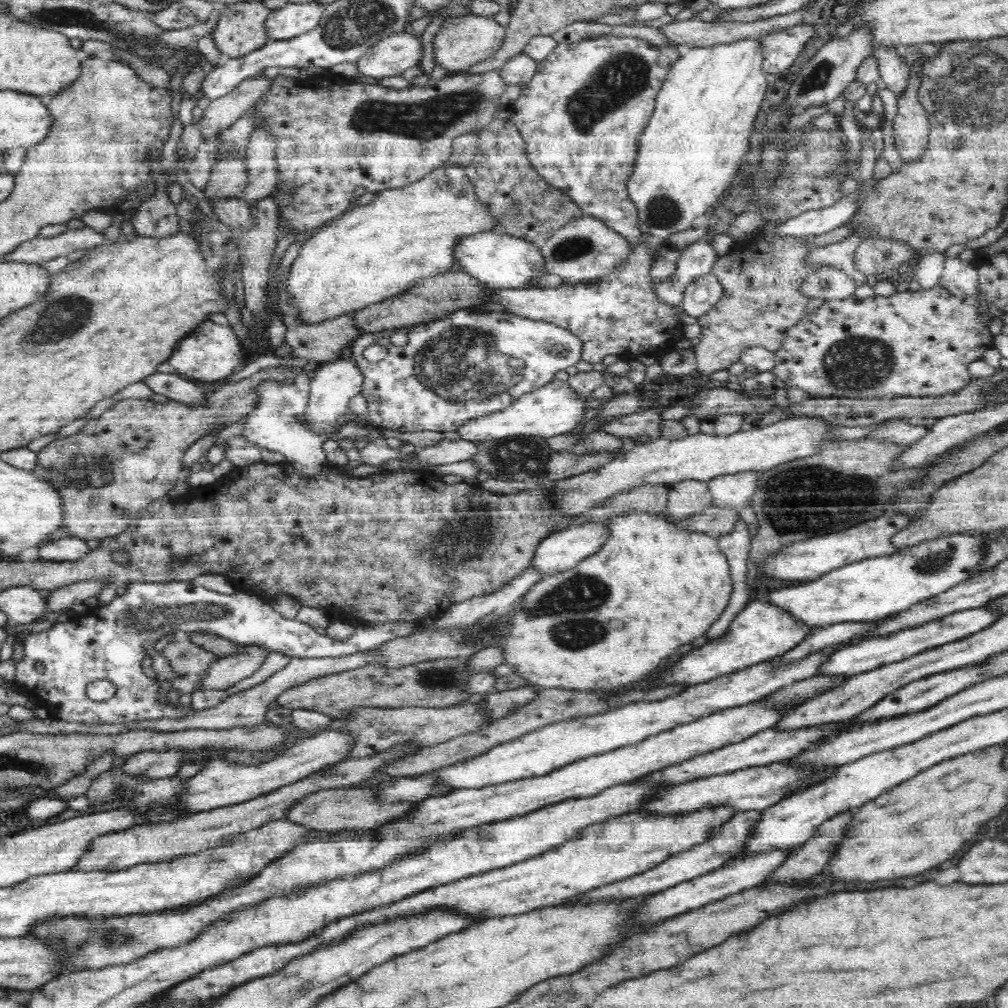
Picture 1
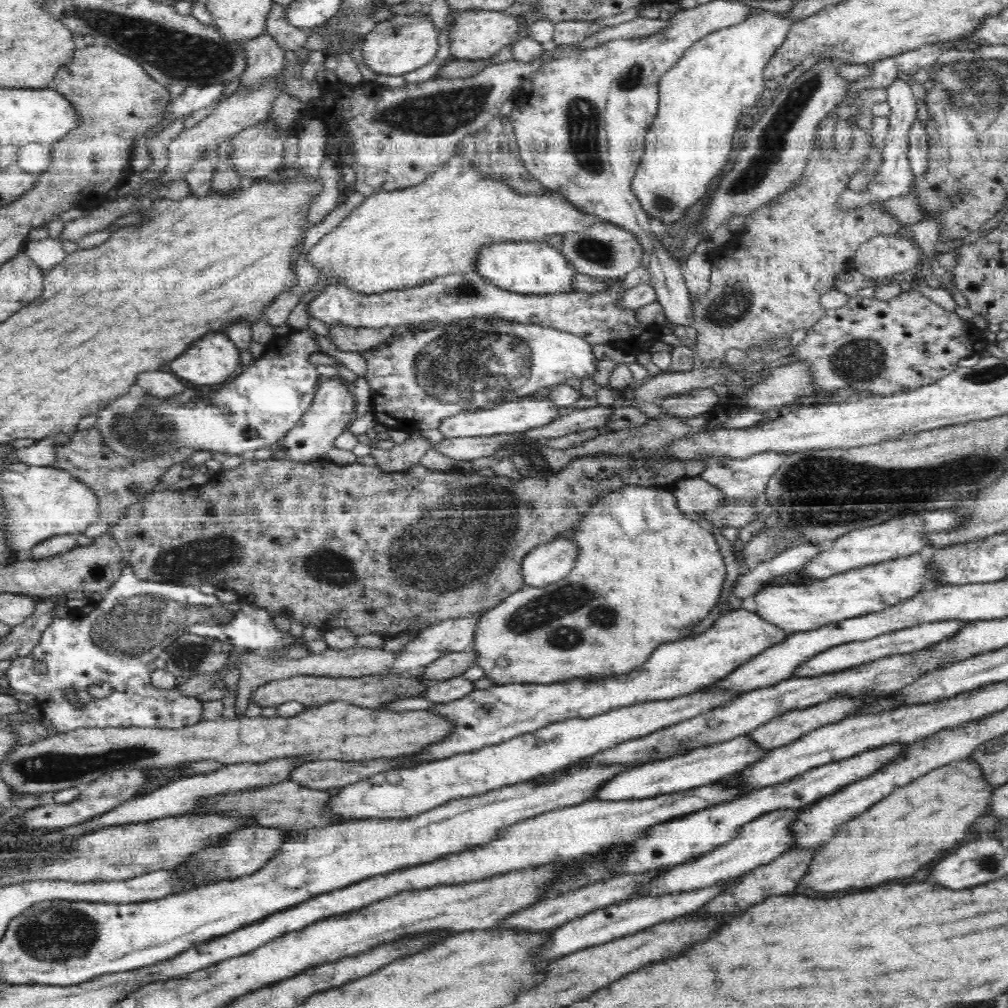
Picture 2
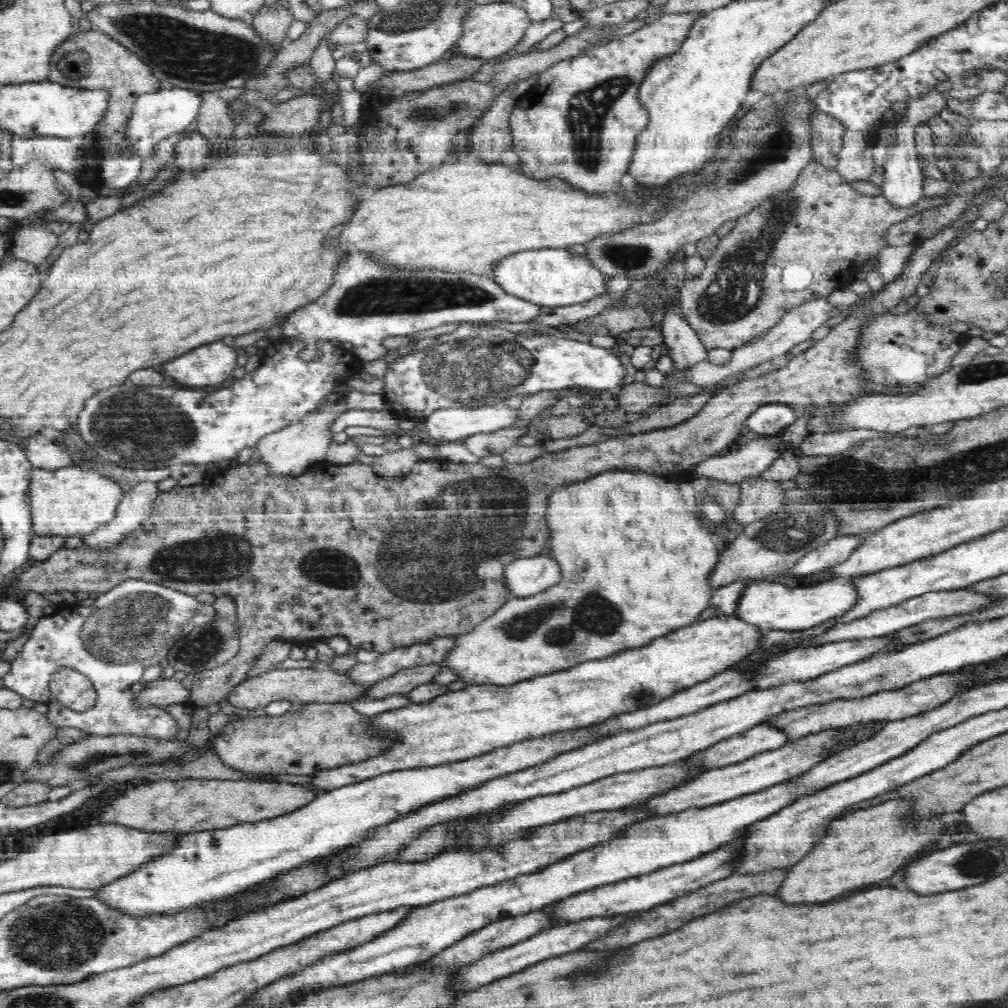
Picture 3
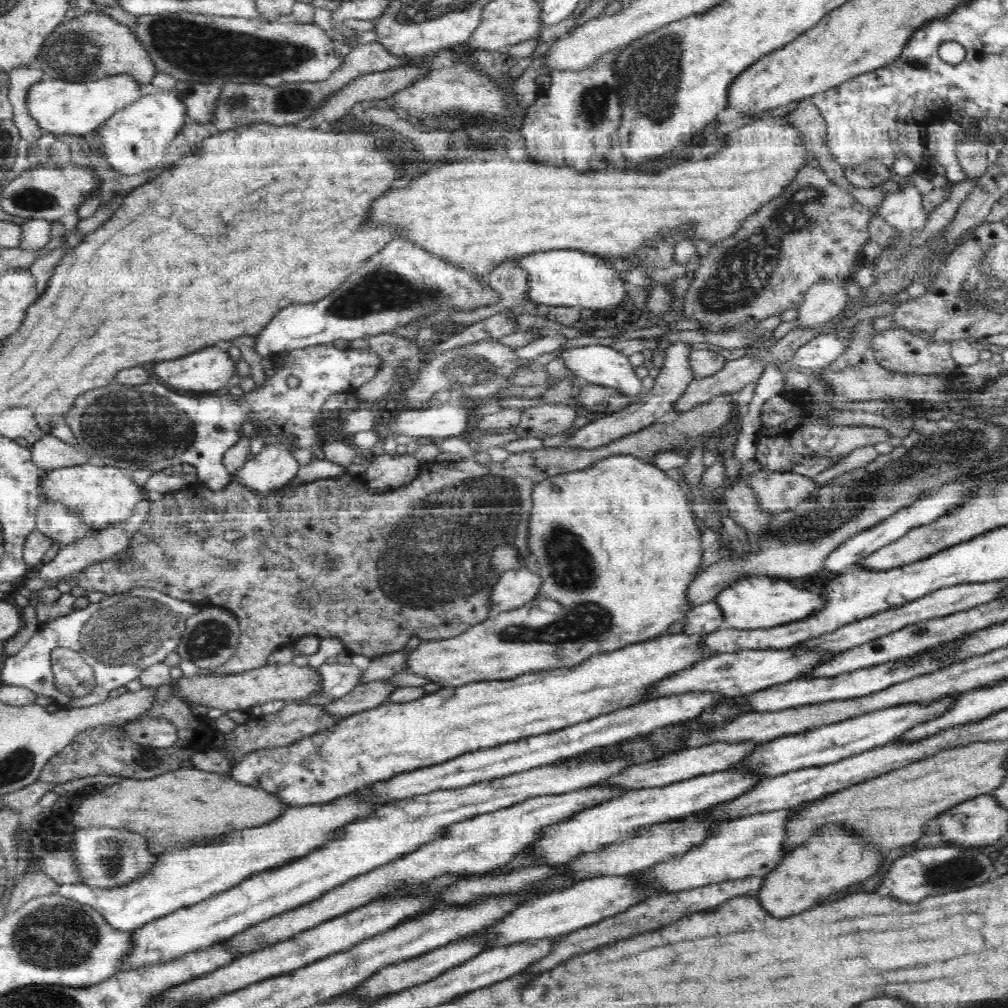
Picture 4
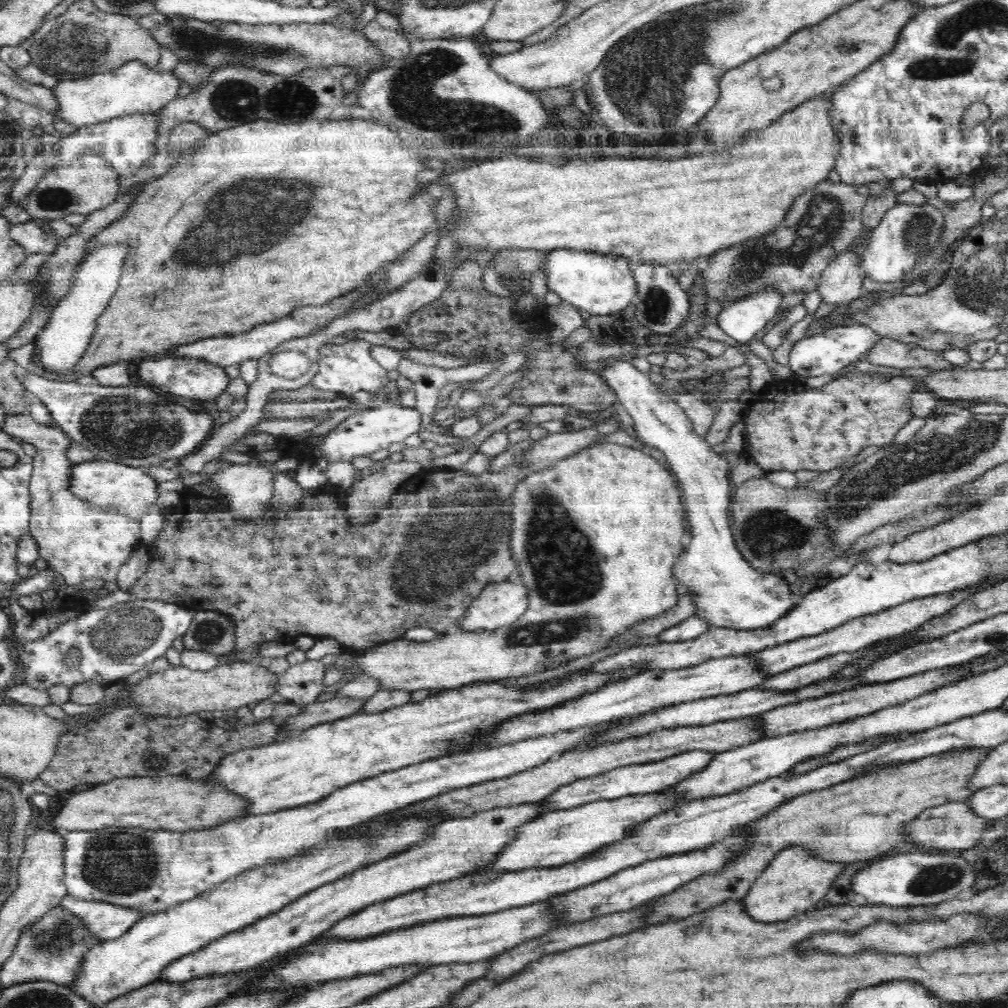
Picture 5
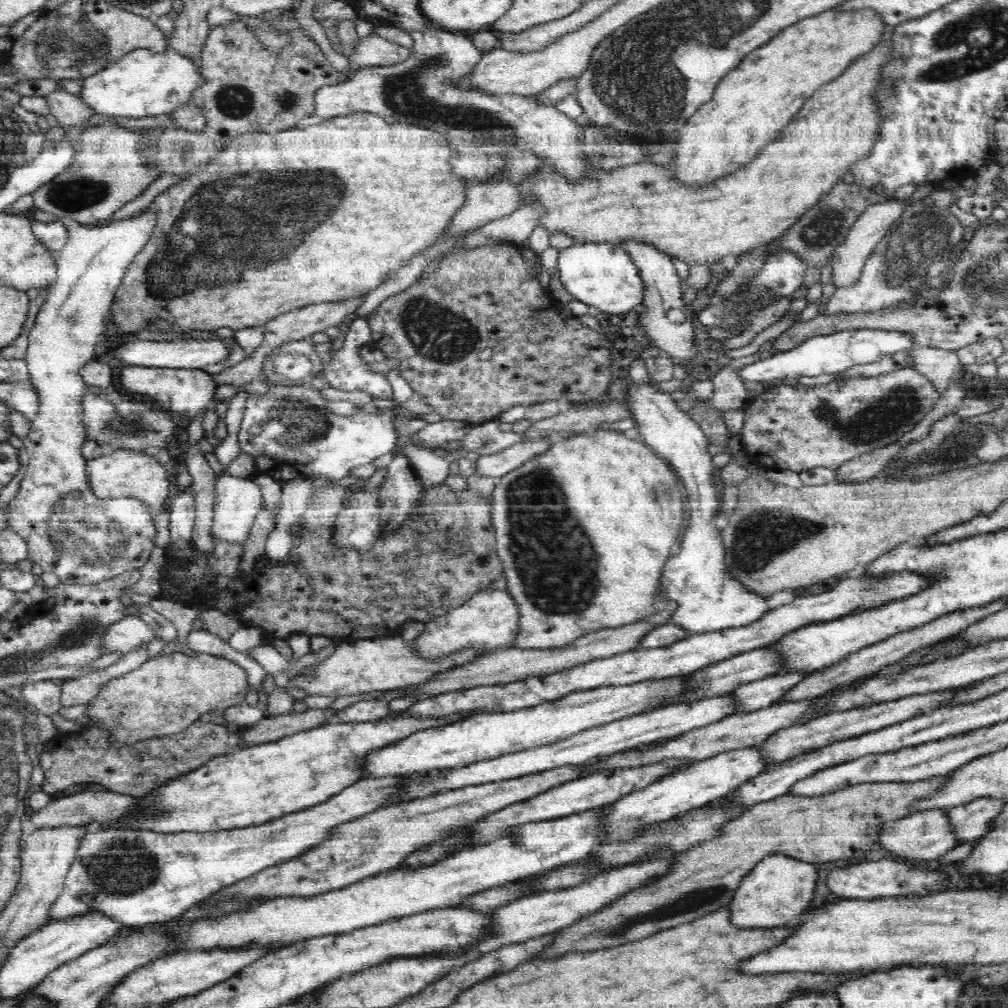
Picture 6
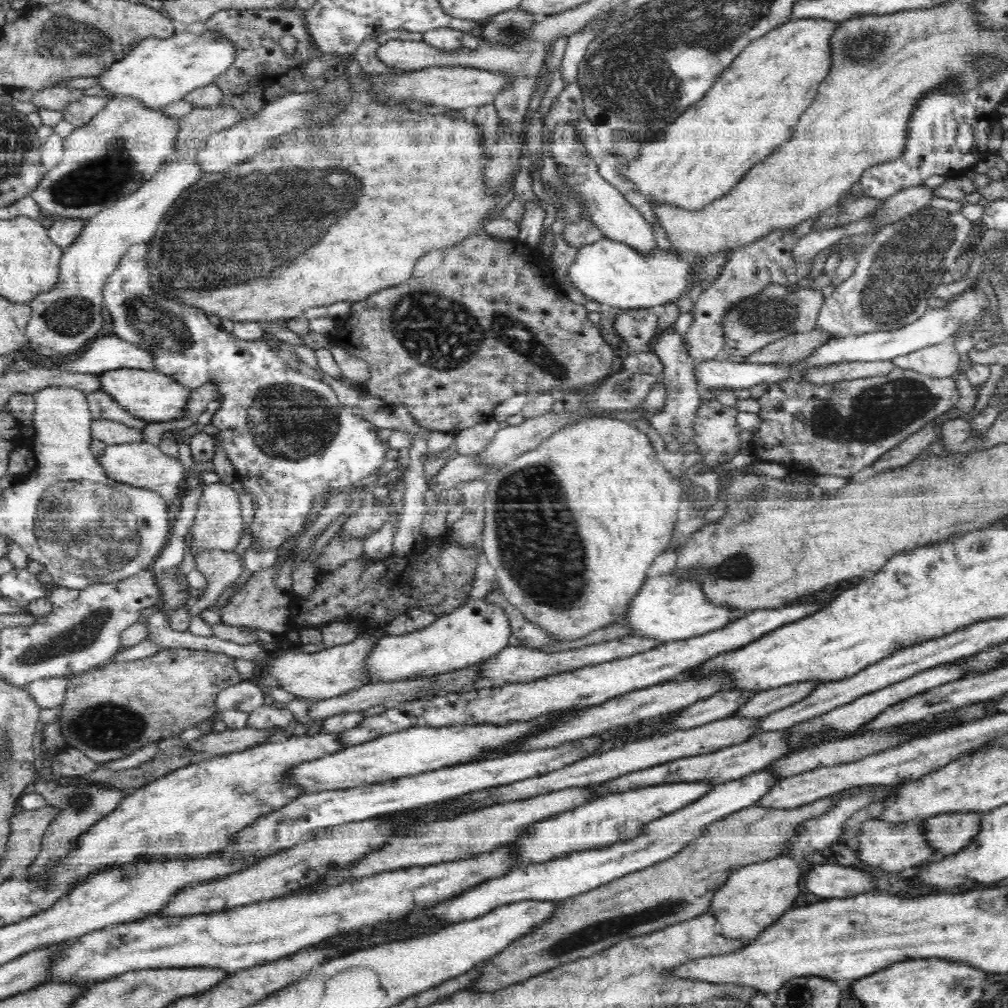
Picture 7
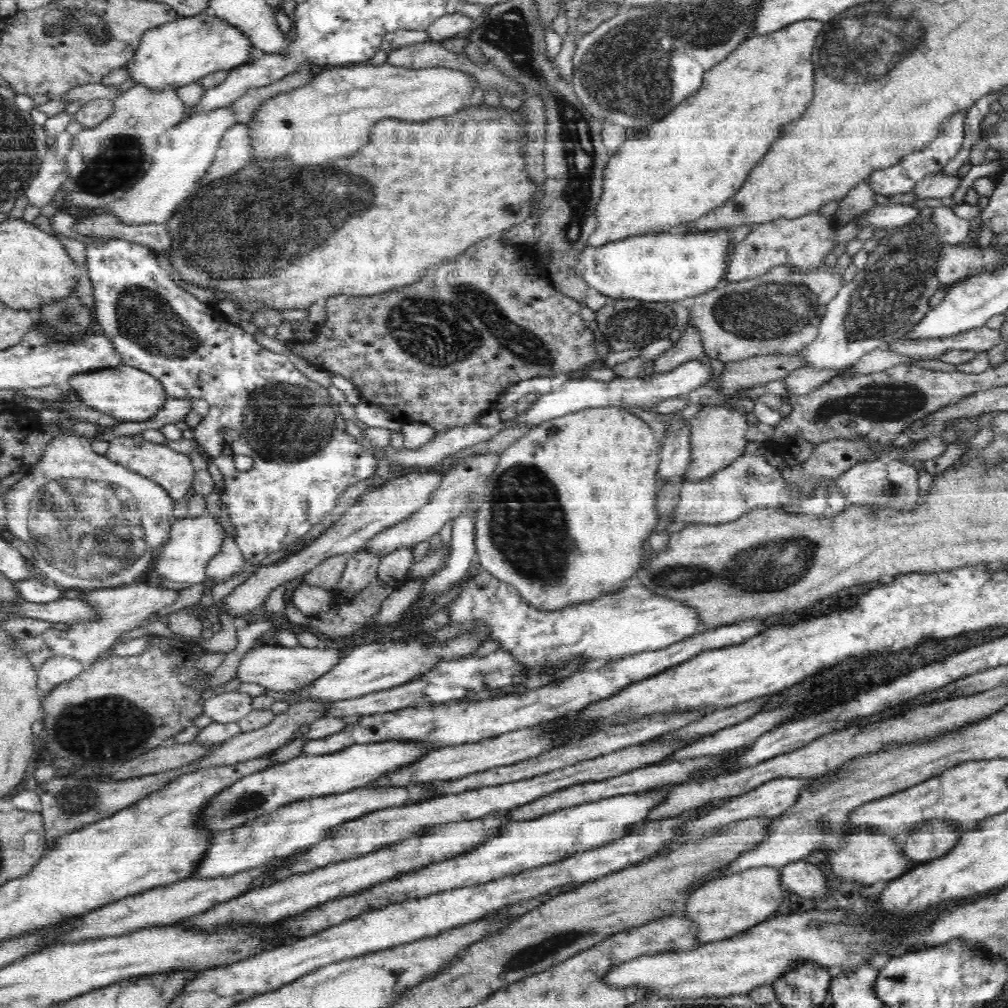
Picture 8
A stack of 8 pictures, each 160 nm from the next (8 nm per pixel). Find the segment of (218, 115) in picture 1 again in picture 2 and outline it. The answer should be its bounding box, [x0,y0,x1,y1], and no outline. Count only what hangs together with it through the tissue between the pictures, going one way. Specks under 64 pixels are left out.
[236,32,284,89]

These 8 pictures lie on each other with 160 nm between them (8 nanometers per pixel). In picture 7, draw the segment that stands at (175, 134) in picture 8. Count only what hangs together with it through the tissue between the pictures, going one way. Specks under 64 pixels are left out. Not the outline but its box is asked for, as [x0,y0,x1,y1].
[25,152,206,358]

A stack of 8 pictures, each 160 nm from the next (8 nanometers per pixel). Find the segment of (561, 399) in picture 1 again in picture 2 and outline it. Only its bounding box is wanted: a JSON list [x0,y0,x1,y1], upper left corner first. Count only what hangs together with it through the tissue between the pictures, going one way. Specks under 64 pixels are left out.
[440,397,558,439]

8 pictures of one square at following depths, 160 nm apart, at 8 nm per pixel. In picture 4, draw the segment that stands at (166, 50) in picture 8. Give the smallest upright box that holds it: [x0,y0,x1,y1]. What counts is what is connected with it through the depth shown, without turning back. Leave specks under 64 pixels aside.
[25,76,142,136]

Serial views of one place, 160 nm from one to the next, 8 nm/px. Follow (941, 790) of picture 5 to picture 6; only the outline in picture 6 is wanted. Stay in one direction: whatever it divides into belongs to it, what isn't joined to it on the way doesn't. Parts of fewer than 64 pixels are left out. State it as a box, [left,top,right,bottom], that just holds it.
[534,774,954,960]

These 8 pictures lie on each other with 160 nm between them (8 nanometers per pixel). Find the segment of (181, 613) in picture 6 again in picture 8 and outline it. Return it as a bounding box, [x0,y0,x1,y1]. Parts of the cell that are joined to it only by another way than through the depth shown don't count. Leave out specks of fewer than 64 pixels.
[206,536,248,584]

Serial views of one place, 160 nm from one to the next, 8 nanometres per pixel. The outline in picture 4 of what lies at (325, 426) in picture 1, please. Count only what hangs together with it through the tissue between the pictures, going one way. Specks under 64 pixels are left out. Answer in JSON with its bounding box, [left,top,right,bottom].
[232,444,300,491]

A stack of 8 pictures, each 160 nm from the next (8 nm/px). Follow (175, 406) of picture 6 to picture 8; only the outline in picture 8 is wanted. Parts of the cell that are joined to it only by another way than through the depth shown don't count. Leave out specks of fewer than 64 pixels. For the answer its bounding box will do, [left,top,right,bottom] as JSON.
[69,364,169,422]

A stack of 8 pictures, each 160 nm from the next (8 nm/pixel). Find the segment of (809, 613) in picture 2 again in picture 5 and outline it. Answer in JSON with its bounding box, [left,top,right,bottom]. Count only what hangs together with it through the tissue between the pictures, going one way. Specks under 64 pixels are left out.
[602,362,800,631]

